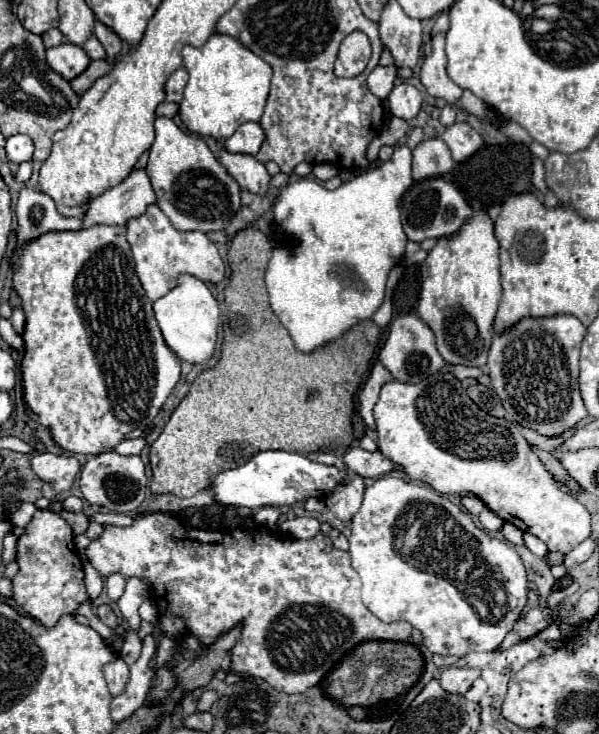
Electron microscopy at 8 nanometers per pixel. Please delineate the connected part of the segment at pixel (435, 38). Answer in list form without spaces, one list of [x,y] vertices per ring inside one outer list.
[[[443,10],[437,20],[435,26],[431,30],[431,46],[433,46],[433,54],[425,58],[425,64],[421,68],[421,82],[427,88],[427,92],[433,98],[443,98],[445,102],[453,104],[461,98],[461,88],[447,76],[447,56],[445,56],[445,34],[449,28],[449,14],[447,10]]]

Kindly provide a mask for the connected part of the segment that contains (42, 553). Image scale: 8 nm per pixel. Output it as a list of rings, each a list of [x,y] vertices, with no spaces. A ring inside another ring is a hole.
[[[37,510],[29,526],[25,526],[25,534],[17,542],[17,564],[19,572],[13,578],[13,600],[47,628],[55,626],[59,616],[73,614],[89,598],[71,526],[51,510]]]

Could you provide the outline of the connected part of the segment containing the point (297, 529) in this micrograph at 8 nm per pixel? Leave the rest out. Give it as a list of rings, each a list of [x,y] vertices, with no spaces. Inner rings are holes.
[[[305,516],[305,518],[293,518],[293,520],[285,520],[279,524],[281,532],[285,532],[291,538],[299,538],[299,540],[311,540],[317,534],[321,534],[321,522],[317,518]]]

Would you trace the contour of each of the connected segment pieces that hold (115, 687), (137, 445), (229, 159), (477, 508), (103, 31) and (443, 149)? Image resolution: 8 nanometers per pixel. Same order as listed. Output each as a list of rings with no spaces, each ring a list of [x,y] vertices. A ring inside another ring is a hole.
[[[117,658],[115,662],[111,662],[103,668],[103,674],[105,674],[105,680],[107,680],[109,692],[113,696],[119,696],[125,690],[125,684],[129,680],[129,666],[121,658]]]
[[[137,438],[137,440],[123,440],[117,448],[113,448],[115,452],[119,452],[121,456],[135,456],[135,454],[141,454],[145,446],[145,440],[143,438]]]
[[[227,150],[221,152],[219,162],[227,168],[227,172],[237,180],[241,190],[249,190],[253,194],[263,196],[269,190],[269,172],[265,164],[247,154],[231,154]]]
[[[463,496],[463,498],[461,498],[461,504],[463,504],[463,508],[465,508],[469,514],[473,514],[473,516],[477,516],[477,514],[485,508],[485,504],[483,504],[479,498],[475,498],[475,496]]]
[[[99,20],[95,22],[95,36],[97,36],[97,40],[103,44],[103,48],[105,48],[105,52],[107,52],[107,58],[109,58],[109,60],[119,58],[121,48],[123,48],[121,38],[119,38],[115,32],[111,32],[105,24],[101,24]]]
[[[441,138],[423,140],[413,150],[413,178],[415,180],[447,174],[453,168],[453,164],[455,162],[451,158],[451,152]]]

